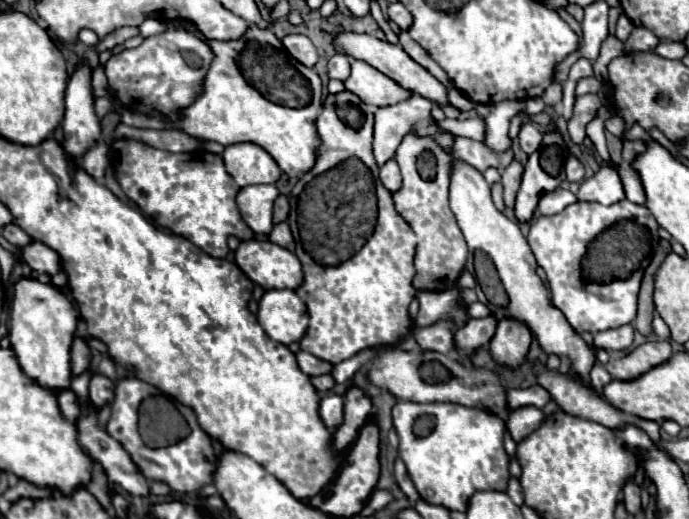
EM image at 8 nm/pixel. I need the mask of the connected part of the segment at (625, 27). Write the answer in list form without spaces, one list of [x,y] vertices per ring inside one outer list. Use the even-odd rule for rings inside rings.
[[[621,14],[621,16],[619,16],[619,20],[617,20],[615,36],[622,42],[625,42],[633,28],[634,25],[631,20],[629,20],[625,14]]]

